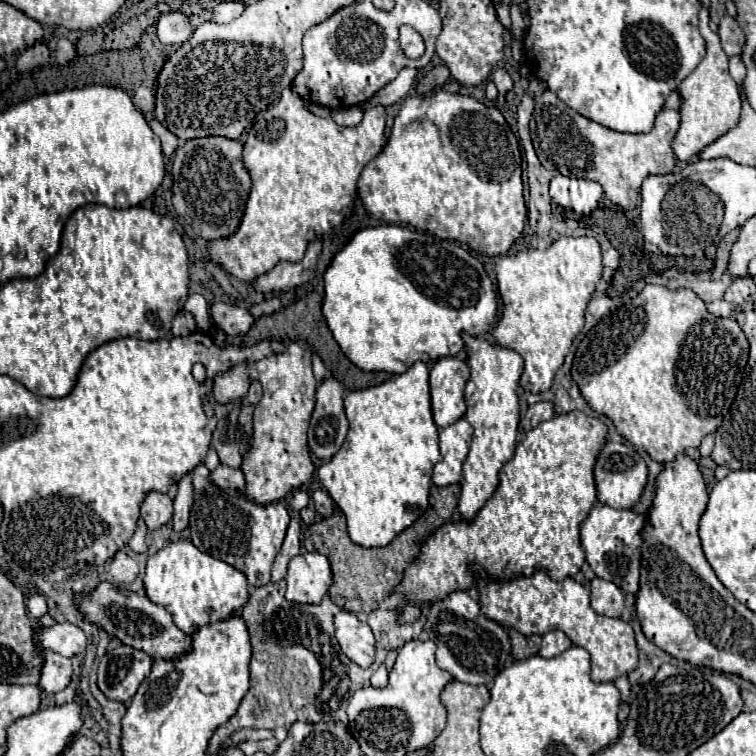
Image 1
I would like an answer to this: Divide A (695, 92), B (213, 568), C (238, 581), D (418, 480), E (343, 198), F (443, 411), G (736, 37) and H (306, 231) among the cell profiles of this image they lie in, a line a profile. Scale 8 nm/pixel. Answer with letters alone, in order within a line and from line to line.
A
B C
D
E H
F
G

